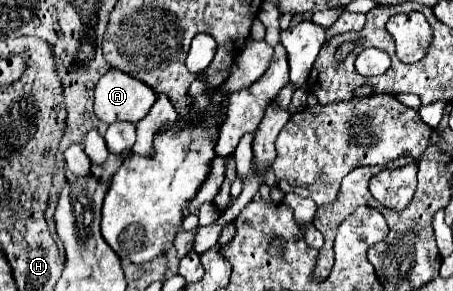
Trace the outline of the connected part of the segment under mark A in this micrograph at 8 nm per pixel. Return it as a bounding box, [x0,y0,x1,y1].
[93,70,157,124]

